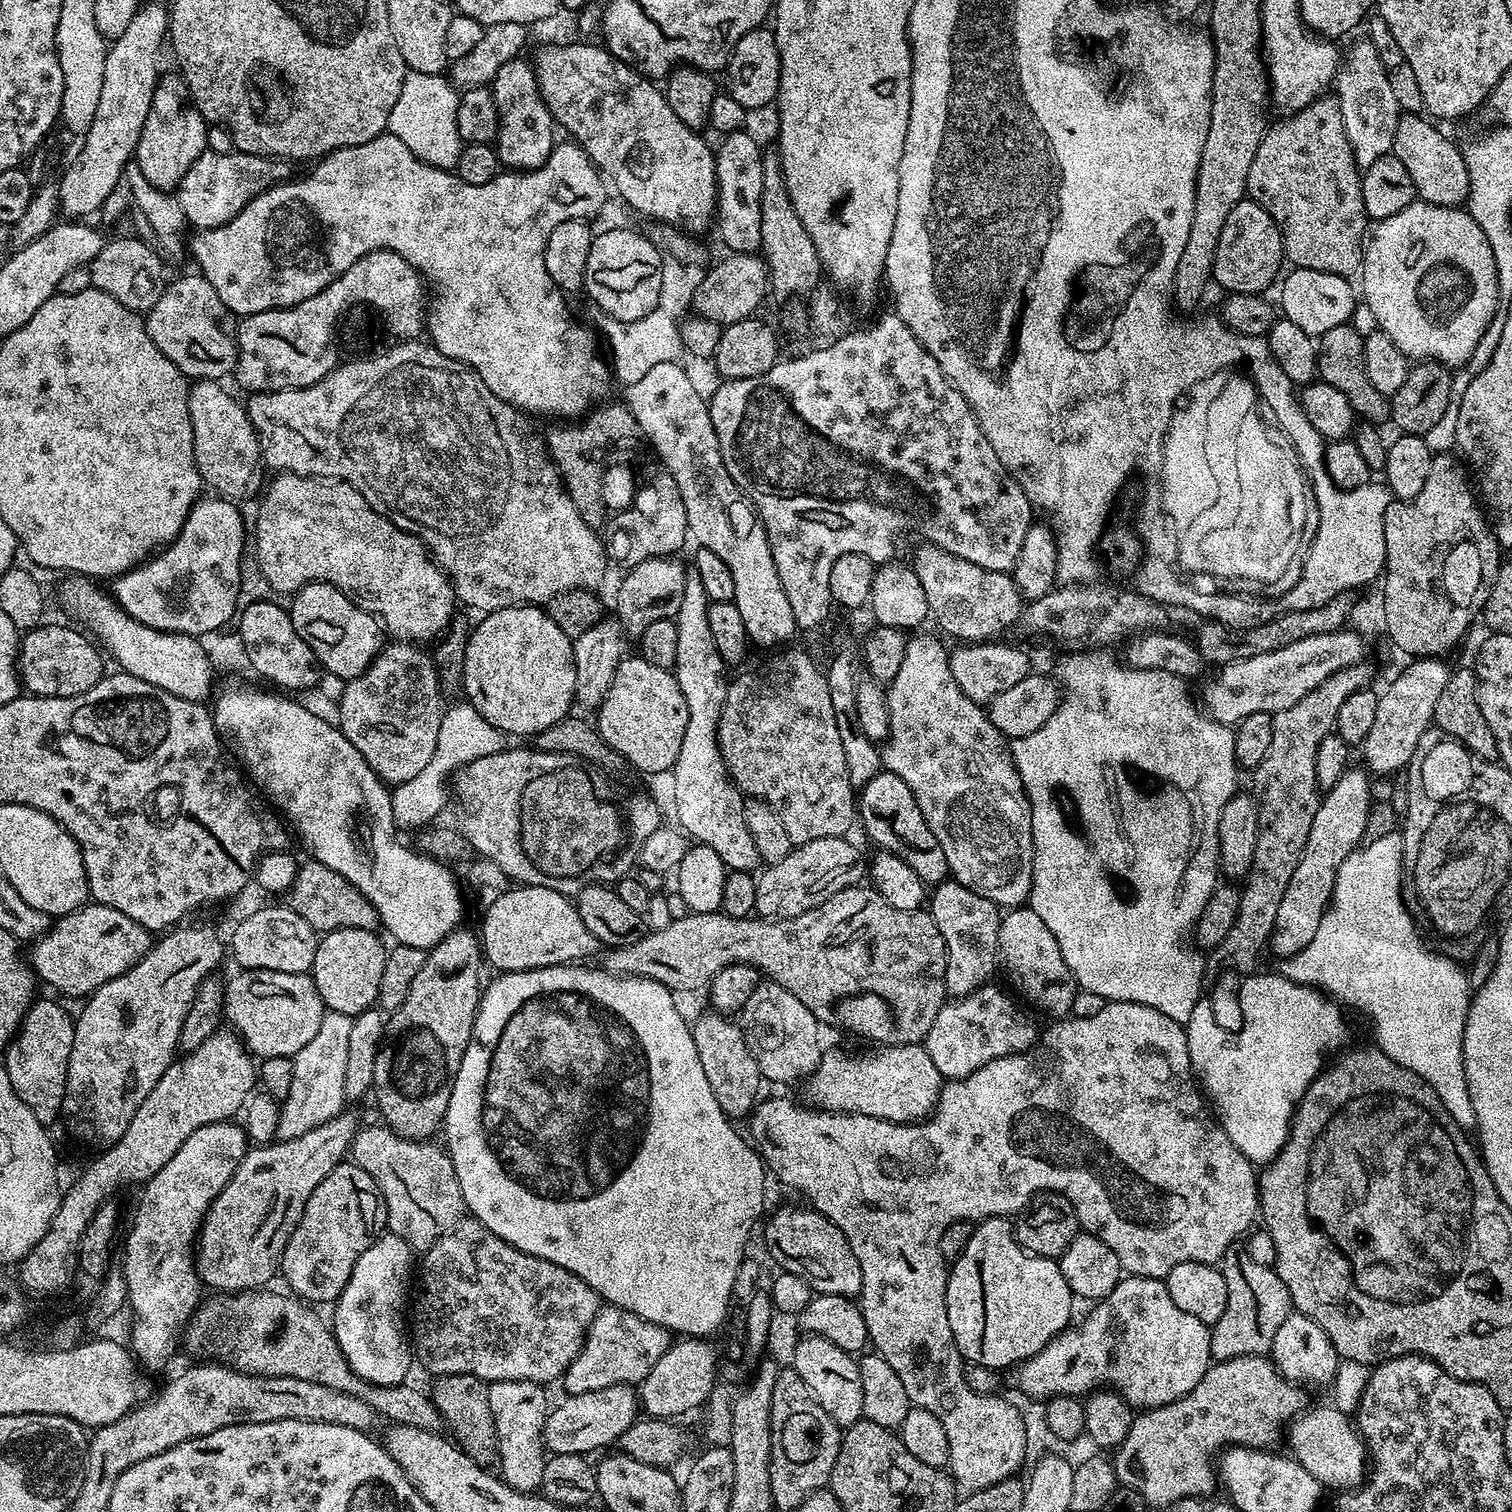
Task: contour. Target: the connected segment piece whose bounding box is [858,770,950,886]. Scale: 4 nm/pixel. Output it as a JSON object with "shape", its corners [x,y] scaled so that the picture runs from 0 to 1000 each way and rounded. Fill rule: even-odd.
{"shape":[[[587,509],[582,510],[575,515],[567,524],[567,545],[580,559],[580,562],[591,565],[611,582],[612,585],[618,586],[628,581],[628,577],[626,565],[623,565],[623,560],[620,560],[620,554],[615,550],[615,546],[610,541],[610,536],[607,536],[607,530],[604,525],[602,525],[602,520],[594,515],[594,512]]]}

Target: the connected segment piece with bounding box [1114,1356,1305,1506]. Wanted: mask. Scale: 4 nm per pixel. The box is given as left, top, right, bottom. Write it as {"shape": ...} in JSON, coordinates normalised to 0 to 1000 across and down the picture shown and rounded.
{"shape":[[[819,897],[802,901],[787,922],[771,930],[755,933],[749,938],[747,948],[745,948],[737,960],[739,979],[744,984],[751,984],[759,996],[772,996],[785,989],[799,991],[806,984],[806,974],[803,970],[805,961],[810,956],[841,958],[846,950],[847,952],[850,942],[863,931],[862,921],[860,916],[849,912],[839,897]]]}

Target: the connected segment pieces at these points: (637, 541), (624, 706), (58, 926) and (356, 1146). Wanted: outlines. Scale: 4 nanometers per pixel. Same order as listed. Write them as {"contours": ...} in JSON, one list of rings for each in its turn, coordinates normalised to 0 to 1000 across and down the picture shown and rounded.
{"contours":[[[[437,312],[436,313],[437,315],[434,315],[431,318],[429,319],[429,321],[421,322],[421,327],[418,329],[418,334],[416,336],[411,336],[407,340],[403,341],[401,342],[401,346],[398,349],[398,356],[399,358],[399,366],[402,367],[403,371],[405,374],[407,373],[413,373],[413,376],[418,376],[422,372],[426,372],[429,370],[430,369],[435,369],[436,368],[443,368],[446,368],[448,367],[447,364],[449,364],[450,362],[452,361],[452,359],[456,359],[456,353],[455,351],[455,342],[456,341],[456,333],[456,331],[452,330],[452,327],[451,327],[451,324],[448,324],[448,319],[446,319],[446,316],[440,312]]],[[[423,433],[413,433],[393,473],[393,478],[397,483],[397,487],[404,495],[409,496],[409,499],[411,499],[413,506],[418,507],[419,505],[423,511],[444,511],[448,501],[448,496],[451,496],[451,485],[454,485],[455,470],[454,462],[451,462],[451,456],[442,442],[433,440],[425,437]]],[[[58,597],[55,601],[50,601],[48,603],[44,603],[44,605],[39,606],[32,616],[21,625],[22,627],[20,640],[28,650],[30,648],[30,650],[35,651],[38,655],[43,656],[45,659],[58,660],[70,649],[83,644],[83,642],[88,640],[90,636],[98,630],[101,624],[101,617],[91,610],[89,610],[89,607],[83,607],[81,602],[75,602],[69,598]]],[[[256,745],[251,745],[239,745],[236,748],[231,760],[232,769],[236,770],[239,774],[242,774],[242,776],[245,776],[245,779],[247,779],[257,801],[256,814],[268,820],[273,827],[282,827],[302,812],[308,801],[306,787],[303,784],[299,767],[292,757],[290,759],[286,757],[288,755],[271,754],[269,751],[265,751]]]]}

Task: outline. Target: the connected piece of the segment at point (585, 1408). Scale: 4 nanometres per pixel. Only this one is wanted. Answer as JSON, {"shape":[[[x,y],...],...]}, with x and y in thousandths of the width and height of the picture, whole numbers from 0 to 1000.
{"shape":[[[407,915],[398,919],[390,919],[390,922],[374,923],[370,929],[366,931],[360,941],[360,954],[365,962],[396,961],[401,955],[407,956],[415,944],[422,938],[424,933],[422,921],[417,915]]]}

